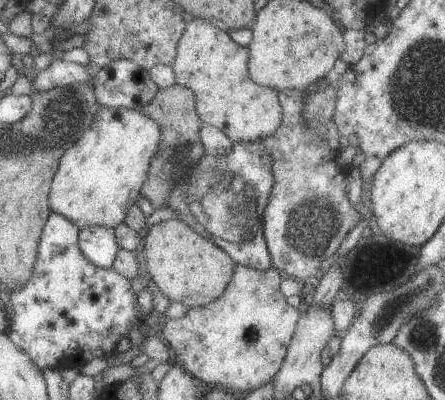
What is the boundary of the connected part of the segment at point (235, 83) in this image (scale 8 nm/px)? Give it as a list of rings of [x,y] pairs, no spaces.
[[[195,17],[187,23],[172,66],[176,82],[195,92],[201,121],[219,128],[233,143],[261,141],[277,132],[283,123],[280,92],[253,81],[250,57],[249,48],[239,46],[221,25]]]

